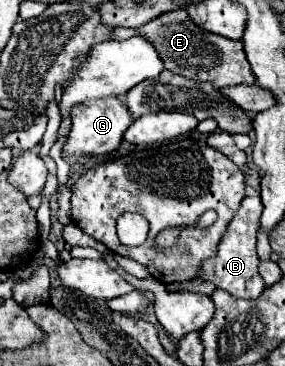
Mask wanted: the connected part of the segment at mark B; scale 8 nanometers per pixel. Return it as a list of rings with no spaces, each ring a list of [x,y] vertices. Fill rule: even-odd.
[[[245,196],[237,214],[233,216],[233,220],[229,222],[215,258],[207,258],[201,262],[201,270],[199,276],[203,280],[213,282],[217,288],[227,290],[229,294],[237,296],[237,298],[259,298],[259,294],[265,288],[263,278],[259,278],[257,272],[257,264],[259,264],[259,256],[257,256],[257,226],[259,226],[259,218],[261,218],[261,198],[259,196]]]

